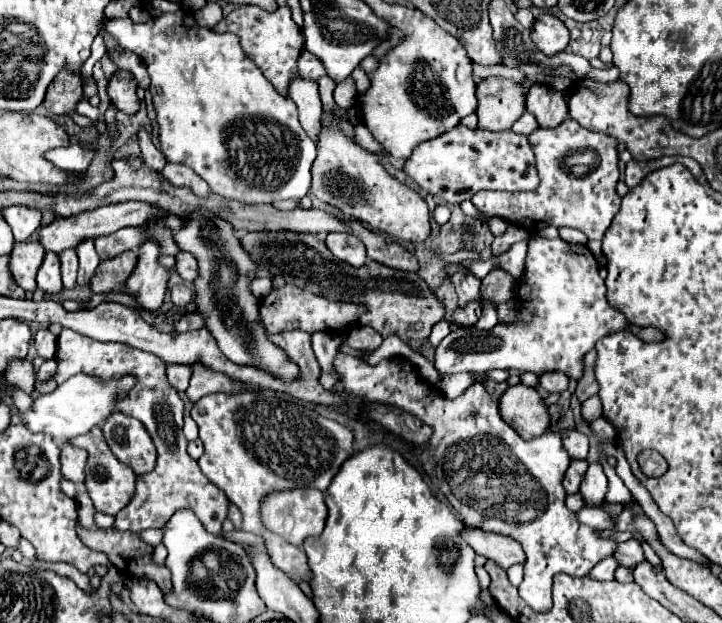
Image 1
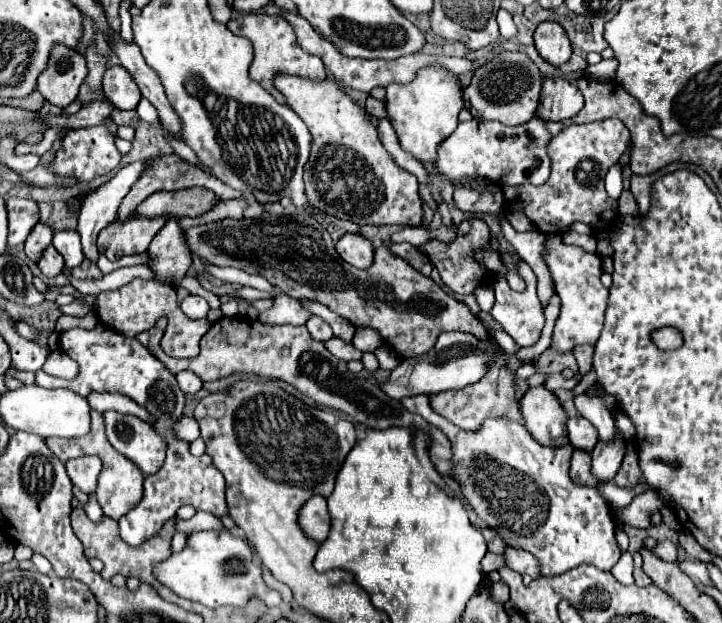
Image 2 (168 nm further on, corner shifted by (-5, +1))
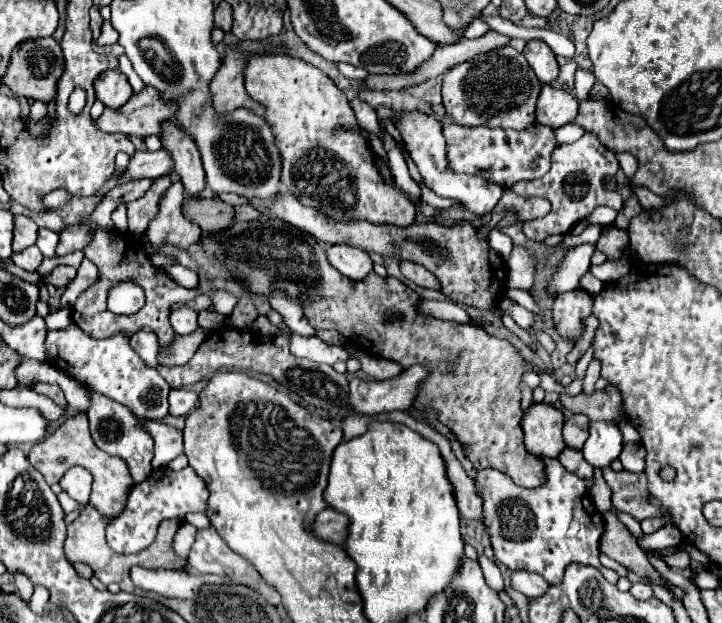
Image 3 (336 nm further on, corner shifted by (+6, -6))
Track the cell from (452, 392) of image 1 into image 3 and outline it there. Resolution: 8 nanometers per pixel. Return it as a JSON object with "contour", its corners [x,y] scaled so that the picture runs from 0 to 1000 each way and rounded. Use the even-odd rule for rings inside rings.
{"contour":[[[817,392],[789,398],[781,408],[781,414],[776,417],[776,424],[770,427],[767,440],[762,443],[762,449],[756,456],[756,472],[770,478],[776,469],[798,465],[803,459],[803,446],[817,430],[817,411],[823,408],[823,401],[825,398]]]}

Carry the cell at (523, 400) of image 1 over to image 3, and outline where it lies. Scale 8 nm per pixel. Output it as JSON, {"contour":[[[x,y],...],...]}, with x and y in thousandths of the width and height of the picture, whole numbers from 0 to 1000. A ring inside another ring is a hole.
{"contour":[[[737,645],[723,668],[726,716],[740,732],[765,732],[770,735],[781,722],[778,706],[781,668],[773,655],[756,645]]]}

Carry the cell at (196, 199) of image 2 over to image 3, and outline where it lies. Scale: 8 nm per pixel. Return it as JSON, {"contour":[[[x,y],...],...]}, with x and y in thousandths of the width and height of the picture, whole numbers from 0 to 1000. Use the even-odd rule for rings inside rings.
{"contour":[[[255,318],[252,343],[285,372],[313,366],[324,350],[324,334],[302,318]]]}

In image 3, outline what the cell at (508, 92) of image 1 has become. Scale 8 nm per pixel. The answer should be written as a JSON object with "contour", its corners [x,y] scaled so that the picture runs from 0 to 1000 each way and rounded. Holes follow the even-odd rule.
{"contour":[[[709,74],[679,80],[643,103],[629,106],[626,112],[620,112],[615,119],[615,132],[612,132],[612,157],[615,157],[612,167],[615,167],[623,193],[629,199],[640,199],[640,202],[673,199],[676,205],[726,209],[740,196],[740,173],[742,173],[745,151],[748,151],[748,132],[745,132],[742,119],[731,106],[729,93],[720,83],[715,83]]]}

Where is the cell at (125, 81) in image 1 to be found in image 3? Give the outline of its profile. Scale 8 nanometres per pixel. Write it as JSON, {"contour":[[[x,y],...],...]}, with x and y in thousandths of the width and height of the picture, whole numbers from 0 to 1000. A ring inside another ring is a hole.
{"contour":[[[166,112],[141,116],[130,132],[130,144],[133,144],[133,157],[158,177],[172,170],[177,164],[177,157],[183,154],[177,125]]]}

